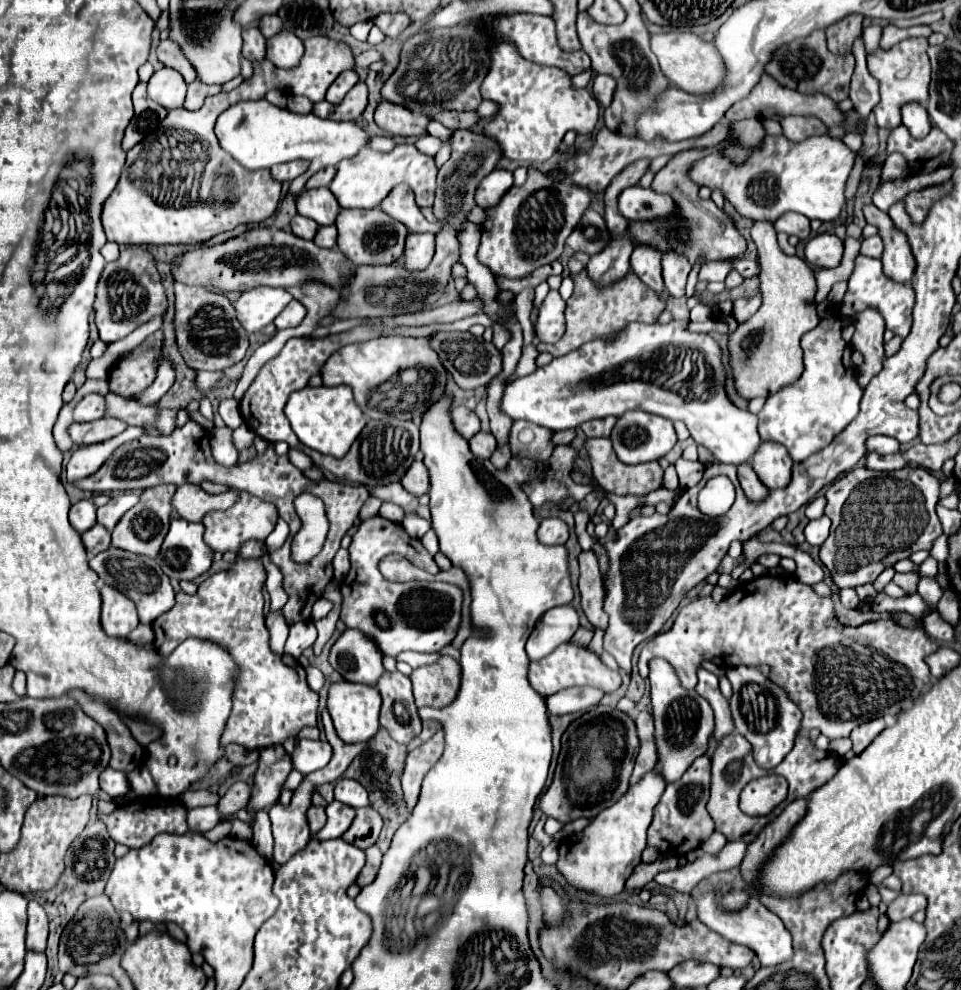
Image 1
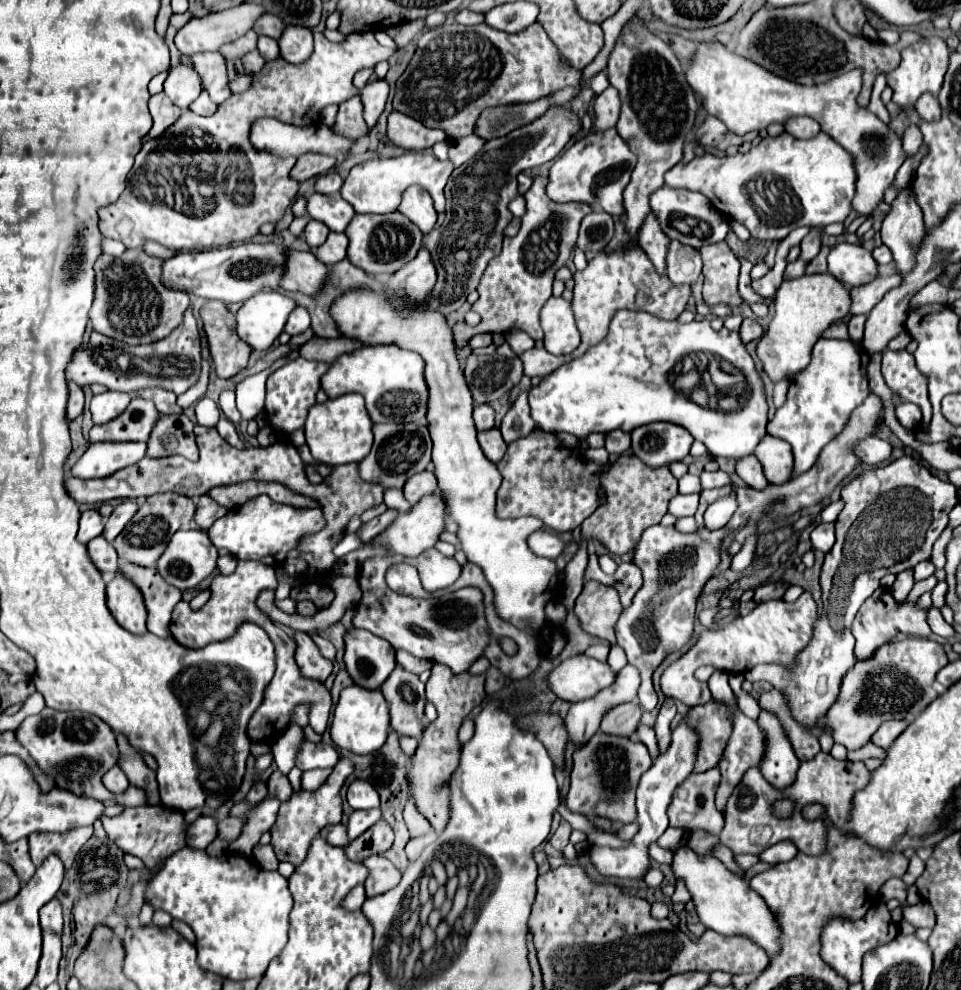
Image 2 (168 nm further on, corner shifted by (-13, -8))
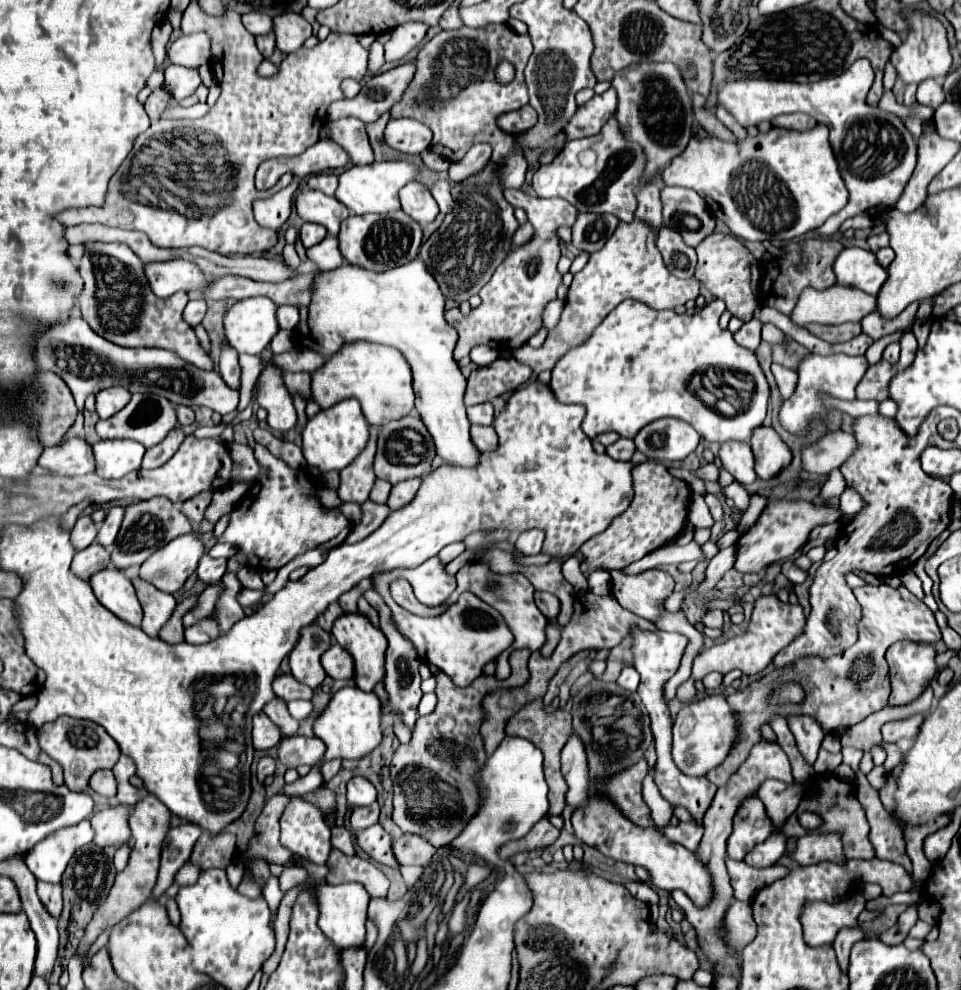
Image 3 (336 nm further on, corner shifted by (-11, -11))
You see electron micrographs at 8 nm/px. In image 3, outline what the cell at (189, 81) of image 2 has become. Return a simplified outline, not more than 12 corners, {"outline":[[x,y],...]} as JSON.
{"outline":[[166,68],[164,88],[176,102],[200,86],[196,70]]}

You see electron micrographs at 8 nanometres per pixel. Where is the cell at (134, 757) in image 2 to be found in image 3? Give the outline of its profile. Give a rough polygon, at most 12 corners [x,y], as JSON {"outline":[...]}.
{"outline":[[148,792],[130,814],[126,870],[78,950],[118,924],[154,888],[170,810]]}

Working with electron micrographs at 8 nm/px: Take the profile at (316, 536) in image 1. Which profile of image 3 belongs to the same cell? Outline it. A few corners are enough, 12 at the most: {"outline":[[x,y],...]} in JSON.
{"outline":[[254,446],[256,478],[216,542],[282,568],[352,524],[318,482]]}

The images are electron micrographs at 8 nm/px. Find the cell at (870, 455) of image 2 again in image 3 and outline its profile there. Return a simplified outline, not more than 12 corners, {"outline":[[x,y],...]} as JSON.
{"outline":[[830,432],[802,450],[804,470],[840,468],[858,442],[850,432]]}

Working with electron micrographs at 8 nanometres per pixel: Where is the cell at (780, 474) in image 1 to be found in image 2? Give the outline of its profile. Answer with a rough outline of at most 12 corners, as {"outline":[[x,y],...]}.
{"outline":[[766,435],[754,455],[770,483],[790,479],[794,459],[786,441]]}

